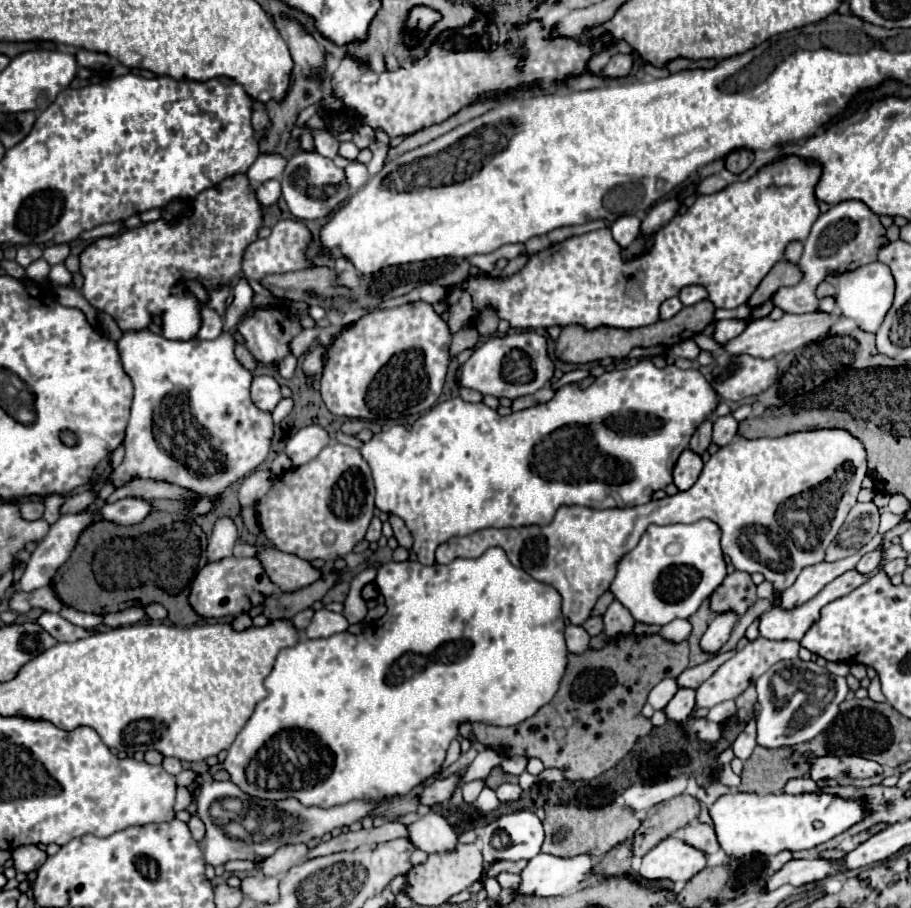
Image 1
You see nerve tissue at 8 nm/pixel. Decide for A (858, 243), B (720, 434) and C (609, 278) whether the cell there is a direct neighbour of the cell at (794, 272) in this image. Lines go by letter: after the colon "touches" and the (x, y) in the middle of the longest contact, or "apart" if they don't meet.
A: touches (790, 285)
B: apart
C: touches (762, 279)

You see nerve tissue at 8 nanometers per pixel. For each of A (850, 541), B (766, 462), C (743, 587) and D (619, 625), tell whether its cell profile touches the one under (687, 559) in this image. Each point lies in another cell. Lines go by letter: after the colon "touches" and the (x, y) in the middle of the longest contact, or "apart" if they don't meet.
A: apart
B: touches (674, 523)
C: touches (718, 585)
D: touches (626, 607)

